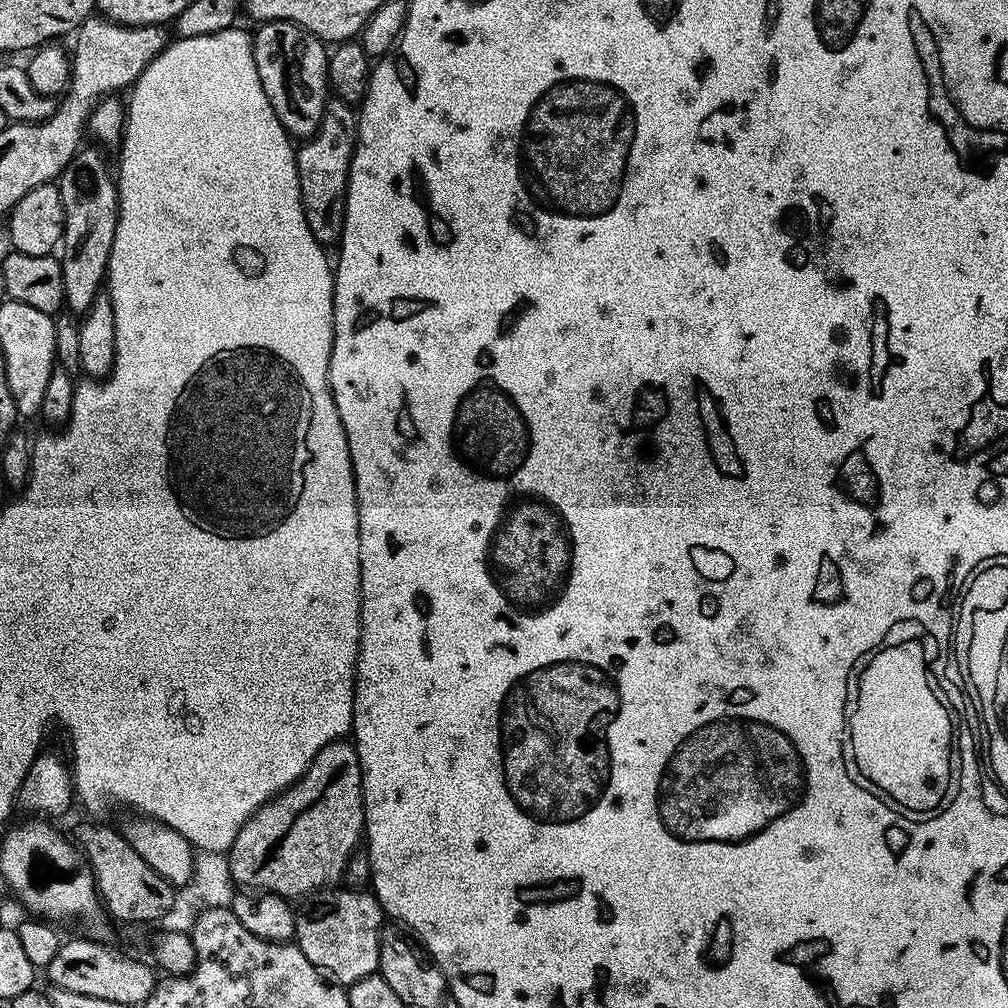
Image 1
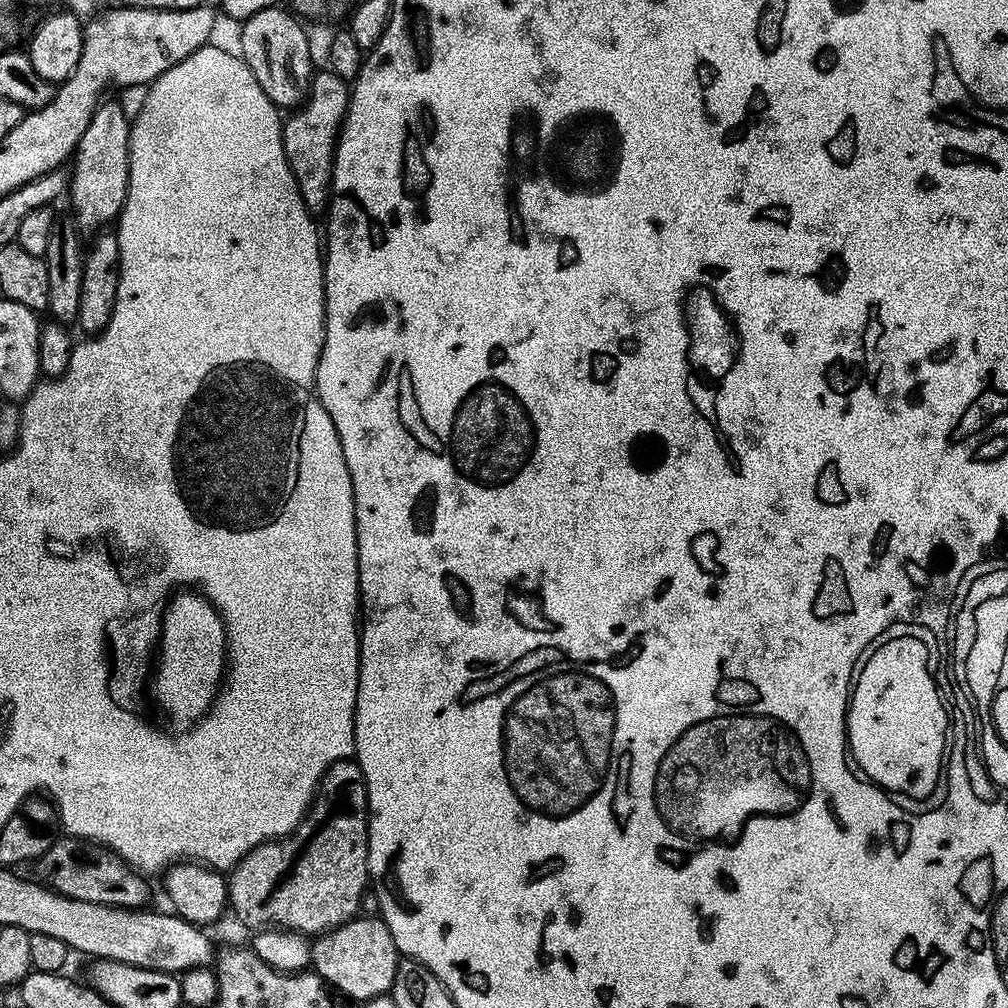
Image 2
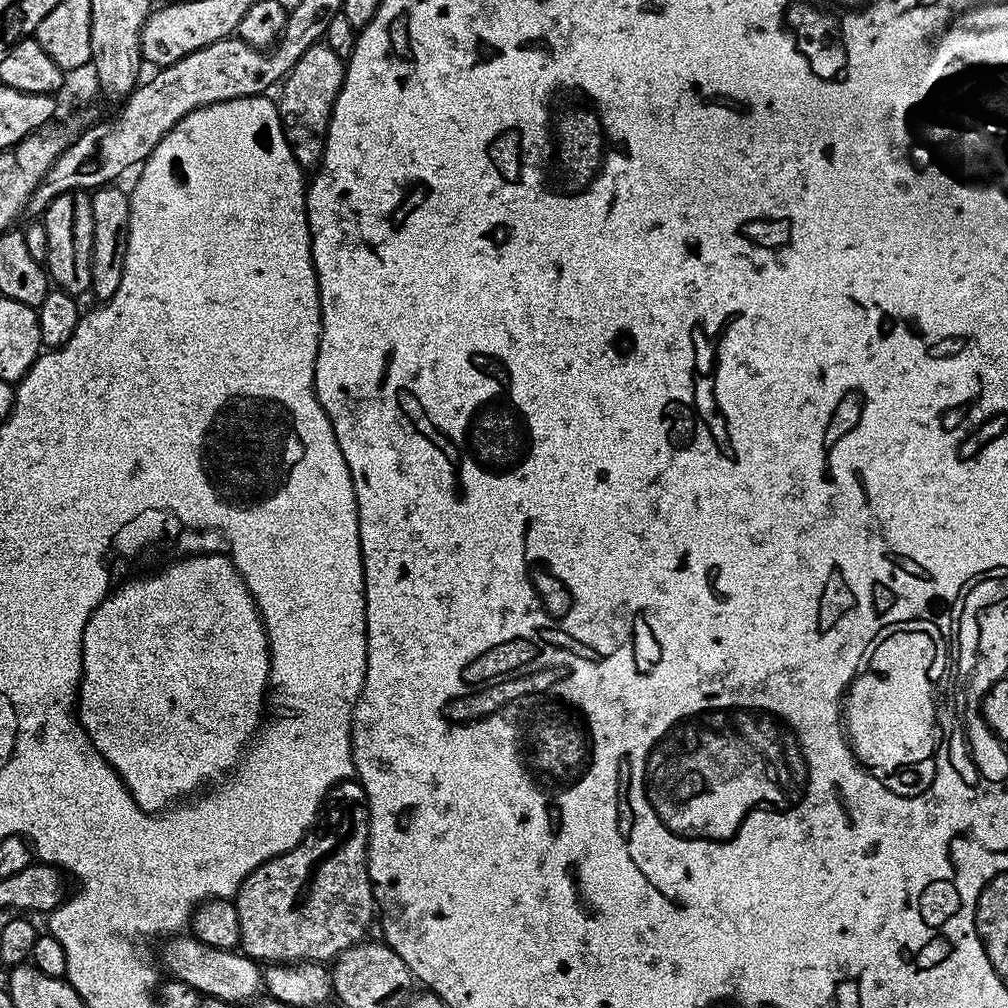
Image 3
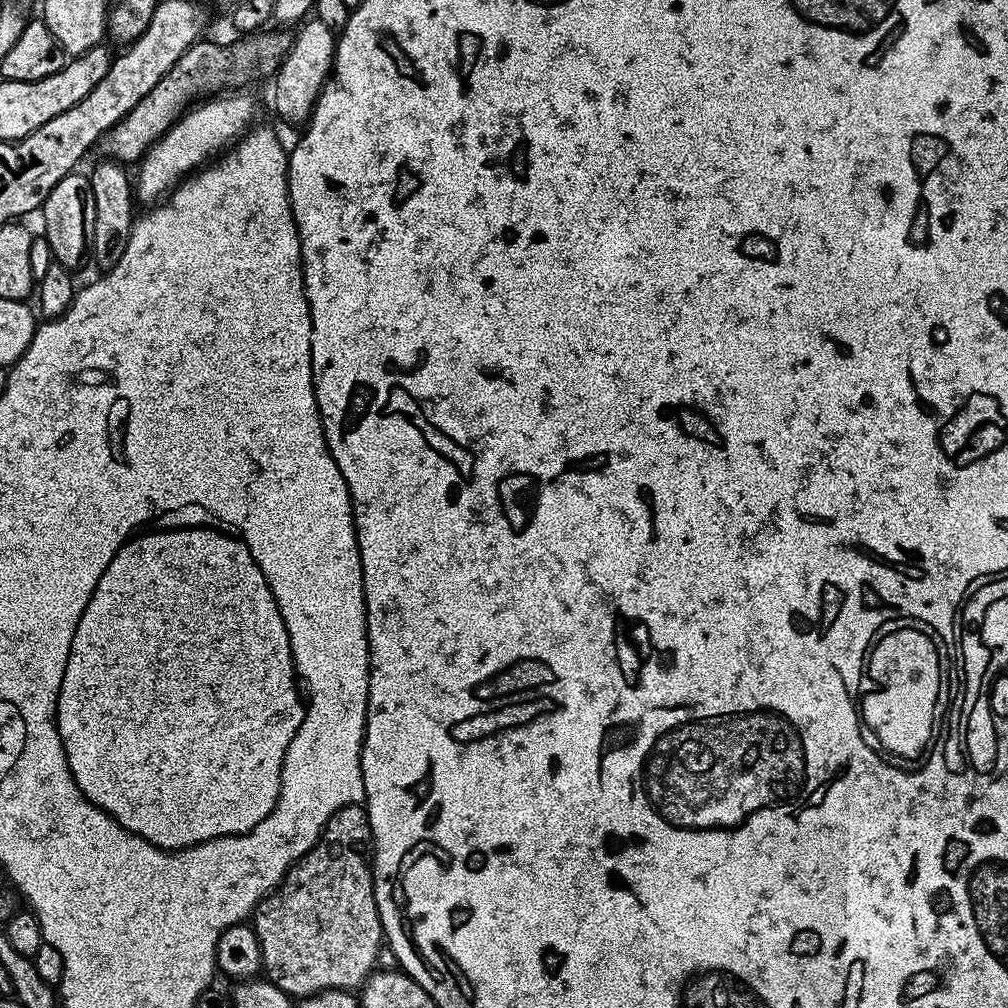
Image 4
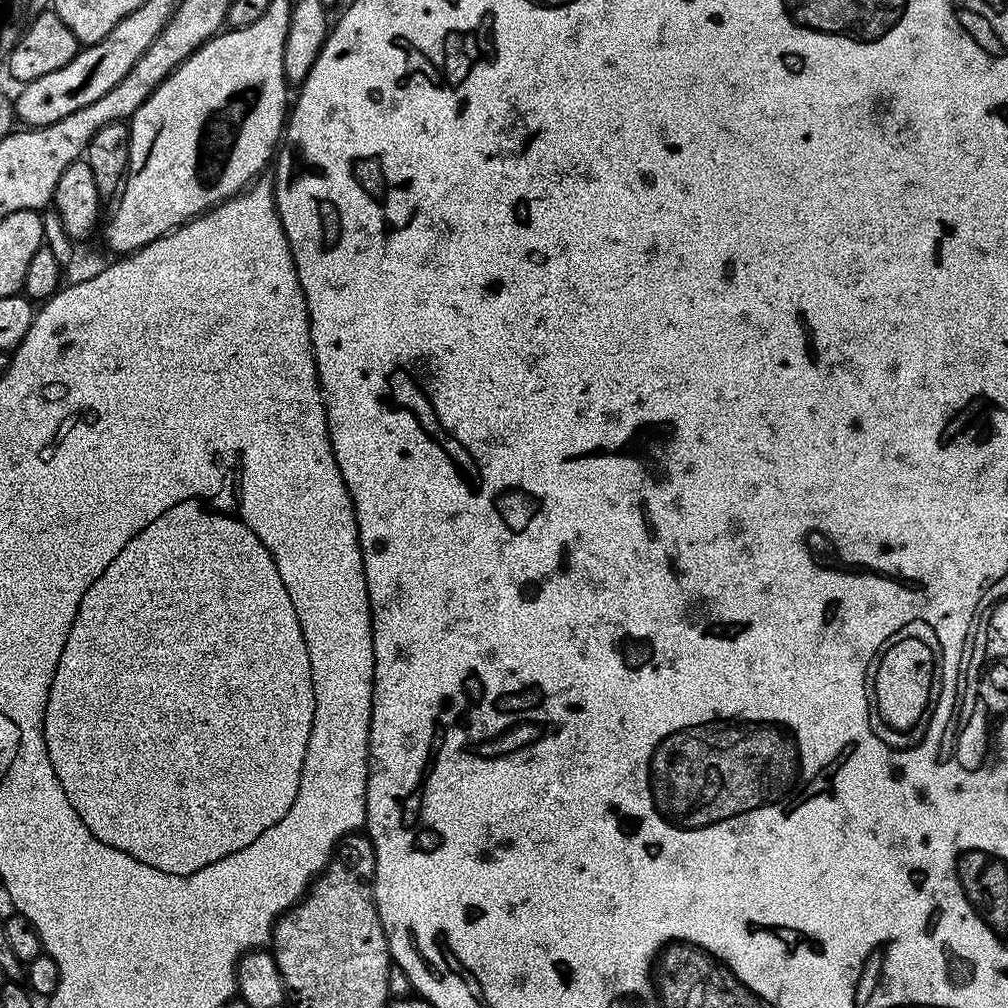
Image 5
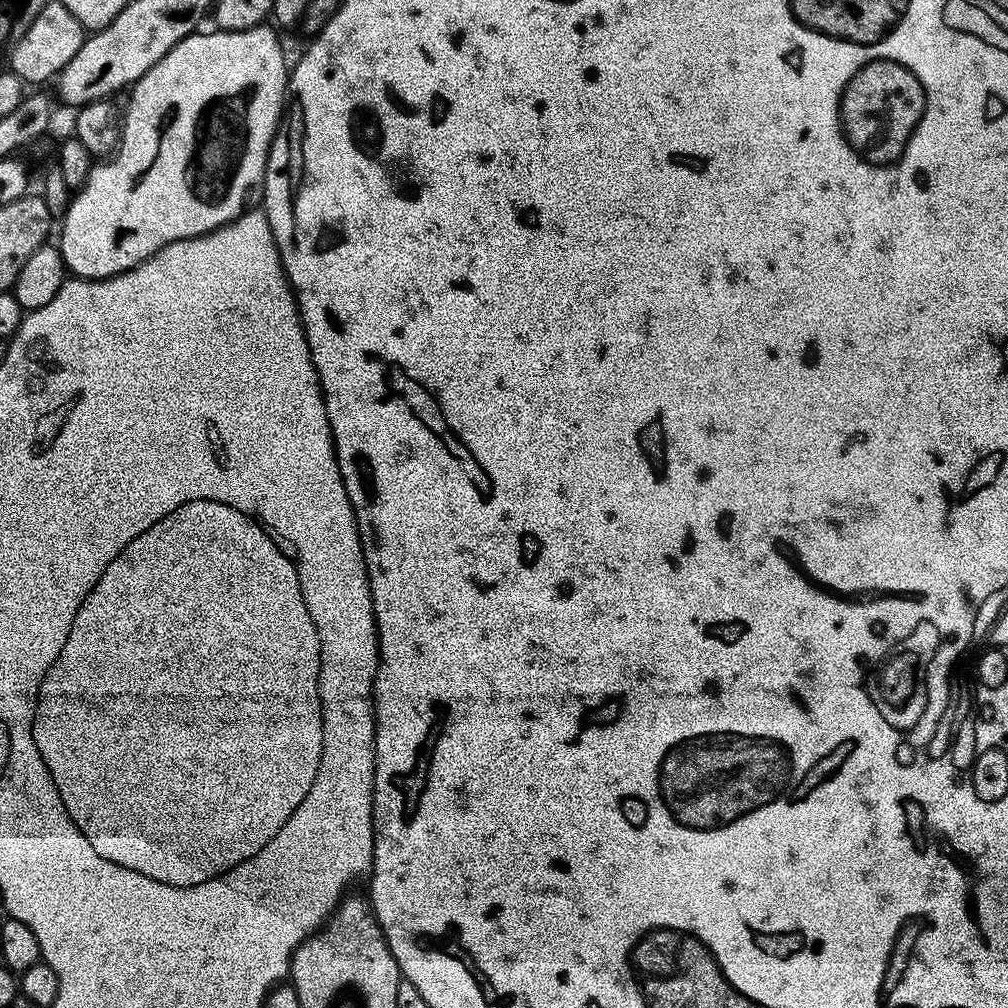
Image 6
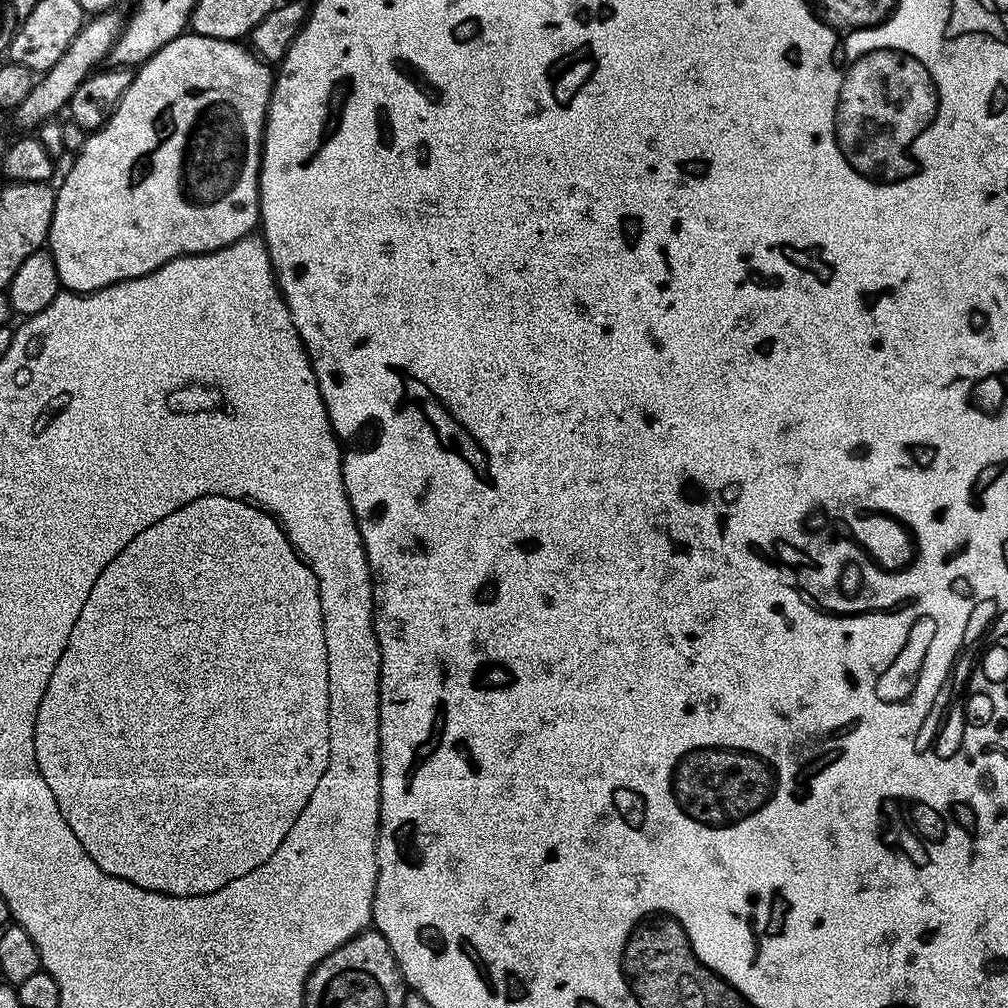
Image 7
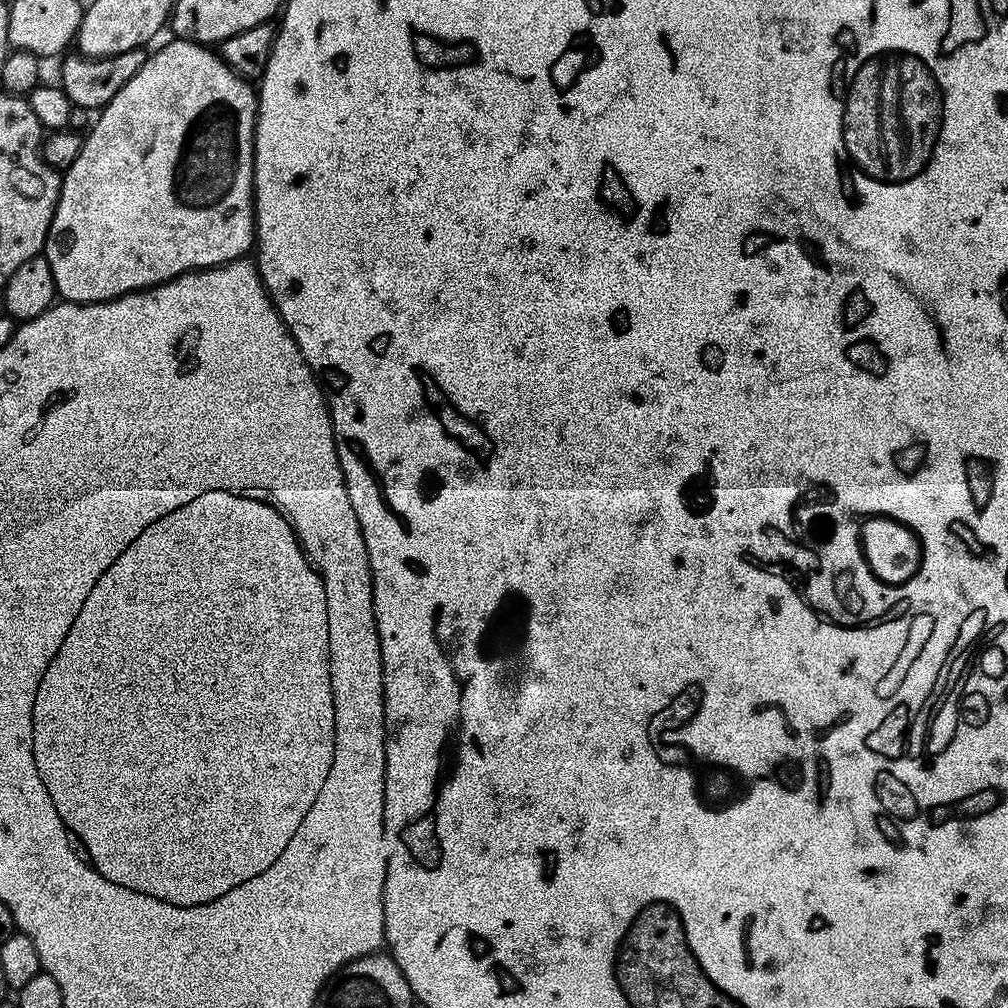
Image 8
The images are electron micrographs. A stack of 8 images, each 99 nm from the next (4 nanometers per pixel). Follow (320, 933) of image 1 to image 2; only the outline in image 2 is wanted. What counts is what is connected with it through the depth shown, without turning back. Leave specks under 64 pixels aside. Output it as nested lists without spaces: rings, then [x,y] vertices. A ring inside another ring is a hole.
[[[357,915],[339,928],[311,941],[311,967],[325,985],[331,986],[349,1001],[363,1002],[391,993],[394,974],[402,959],[390,930],[379,915]]]

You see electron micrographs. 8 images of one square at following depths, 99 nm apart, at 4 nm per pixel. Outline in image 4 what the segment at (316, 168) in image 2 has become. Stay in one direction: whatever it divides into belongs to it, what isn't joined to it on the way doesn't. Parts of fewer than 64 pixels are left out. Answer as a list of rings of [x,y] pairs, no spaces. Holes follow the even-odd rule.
[[[315,18],[305,19],[295,29],[288,53],[274,73],[276,85],[272,88],[272,104],[286,123],[307,125],[308,119],[312,116],[312,107],[316,105],[321,90],[332,74],[332,59],[336,57],[337,39],[337,33],[328,29],[326,22]]]

